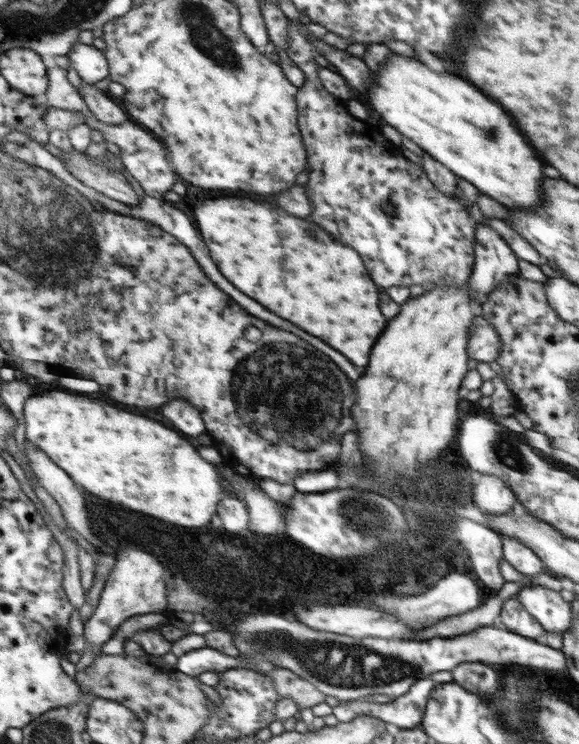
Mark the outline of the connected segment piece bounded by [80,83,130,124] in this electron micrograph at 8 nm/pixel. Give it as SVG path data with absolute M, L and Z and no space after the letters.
M86 83L86 87L82 85L80 91L98 120L110 124L124 124L130 120L128 114L125 114L120 106L121 101L114 99L108 92L98 88L96 84Z

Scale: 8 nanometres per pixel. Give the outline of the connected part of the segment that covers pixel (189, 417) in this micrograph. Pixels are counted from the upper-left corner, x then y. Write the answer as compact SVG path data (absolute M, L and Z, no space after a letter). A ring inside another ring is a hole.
M176 398L170 404L166 404L164 416L168 416L176 428L190 436L200 436L206 432L206 422L202 418L200 408L184 398Z

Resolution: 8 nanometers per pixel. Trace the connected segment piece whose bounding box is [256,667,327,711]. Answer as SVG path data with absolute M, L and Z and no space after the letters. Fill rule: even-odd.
M284 667L272 670L272 672L264 672L264 670L258 670L258 668L256 668L256 671L270 675L274 679L280 695L283 698L294 699L298 704L299 711L325 702L327 695L323 694L319 687L314 686L306 679L300 678L300 675L297 675L294 671Z

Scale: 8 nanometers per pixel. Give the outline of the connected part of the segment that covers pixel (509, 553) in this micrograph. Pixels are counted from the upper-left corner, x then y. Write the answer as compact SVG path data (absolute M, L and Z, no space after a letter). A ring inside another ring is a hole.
M502 537L502 552L508 561L524 578L534 578L544 570L542 559L531 549L516 538Z

